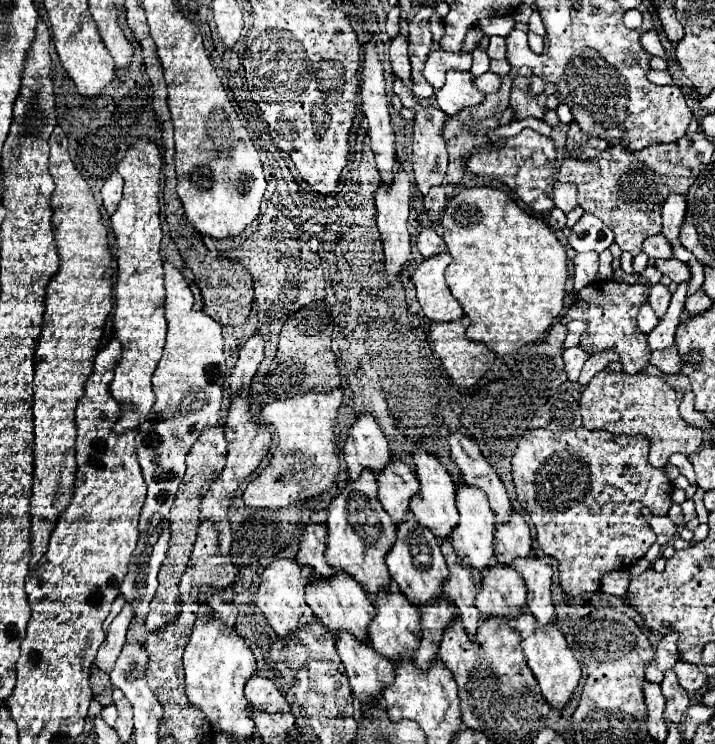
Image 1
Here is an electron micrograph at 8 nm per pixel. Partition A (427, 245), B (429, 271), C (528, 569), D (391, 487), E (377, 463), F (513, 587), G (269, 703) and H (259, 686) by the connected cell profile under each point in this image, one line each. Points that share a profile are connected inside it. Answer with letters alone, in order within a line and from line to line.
A
B
C
D
E
F
G H

